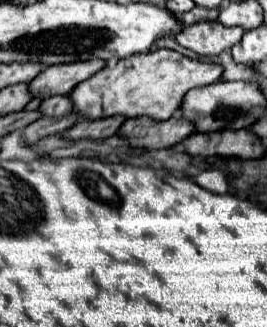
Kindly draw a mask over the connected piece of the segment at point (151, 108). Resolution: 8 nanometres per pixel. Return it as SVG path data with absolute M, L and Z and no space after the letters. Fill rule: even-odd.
M160 48L148 54L134 54L126 60L118 60L102 68L98 74L90 76L82 84L78 84L70 98L74 102L74 110L86 118L106 118L122 114L126 118L134 116L150 116L154 120L168 120L172 118L184 100L184 94L190 88L208 86L222 78L224 68L220 64L208 64L192 60L184 54L174 50Z

